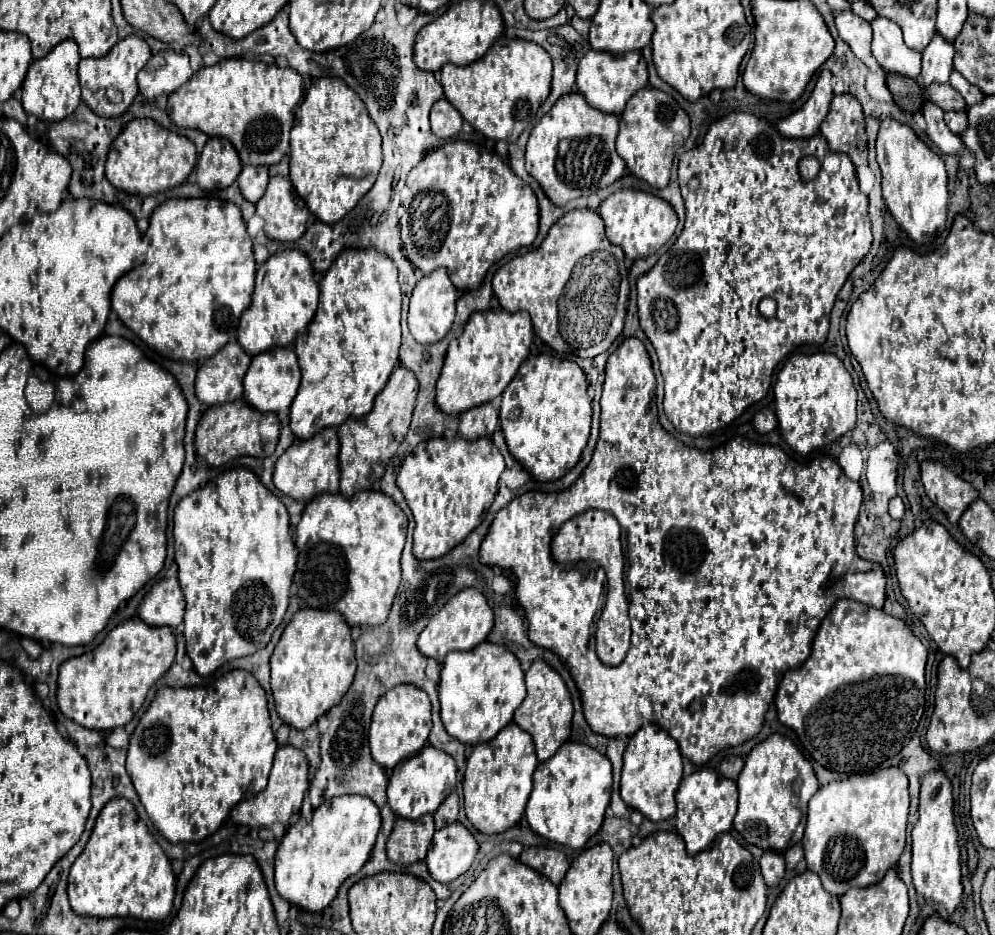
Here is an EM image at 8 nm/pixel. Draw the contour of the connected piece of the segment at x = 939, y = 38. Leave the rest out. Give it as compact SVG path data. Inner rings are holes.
M936 34L922 52L922 74L920 74L922 88L930 84L948 82L952 70L952 58L954 58L952 42L948 42L942 34Z

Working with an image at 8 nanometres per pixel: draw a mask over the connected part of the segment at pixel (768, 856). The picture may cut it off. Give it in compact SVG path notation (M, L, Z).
M764 852L760 858L760 868L762 868L762 876L766 880L766 886L774 888L778 886L778 882L784 876L784 858L780 852Z

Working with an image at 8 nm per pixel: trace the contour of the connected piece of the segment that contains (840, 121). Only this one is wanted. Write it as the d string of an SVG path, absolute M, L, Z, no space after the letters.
M852 94L834 96L820 132L834 152L850 154L864 148L864 112L860 102Z

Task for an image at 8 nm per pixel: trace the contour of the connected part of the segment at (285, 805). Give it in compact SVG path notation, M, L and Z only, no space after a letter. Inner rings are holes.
M280 746L276 752L276 758L274 758L274 766L272 766L266 790L256 794L250 800L240 802L230 812L230 818L238 824L246 824L252 828L270 828L276 822L288 826L300 814L302 798L306 792L308 792L308 758L306 758L306 754L294 746Z

